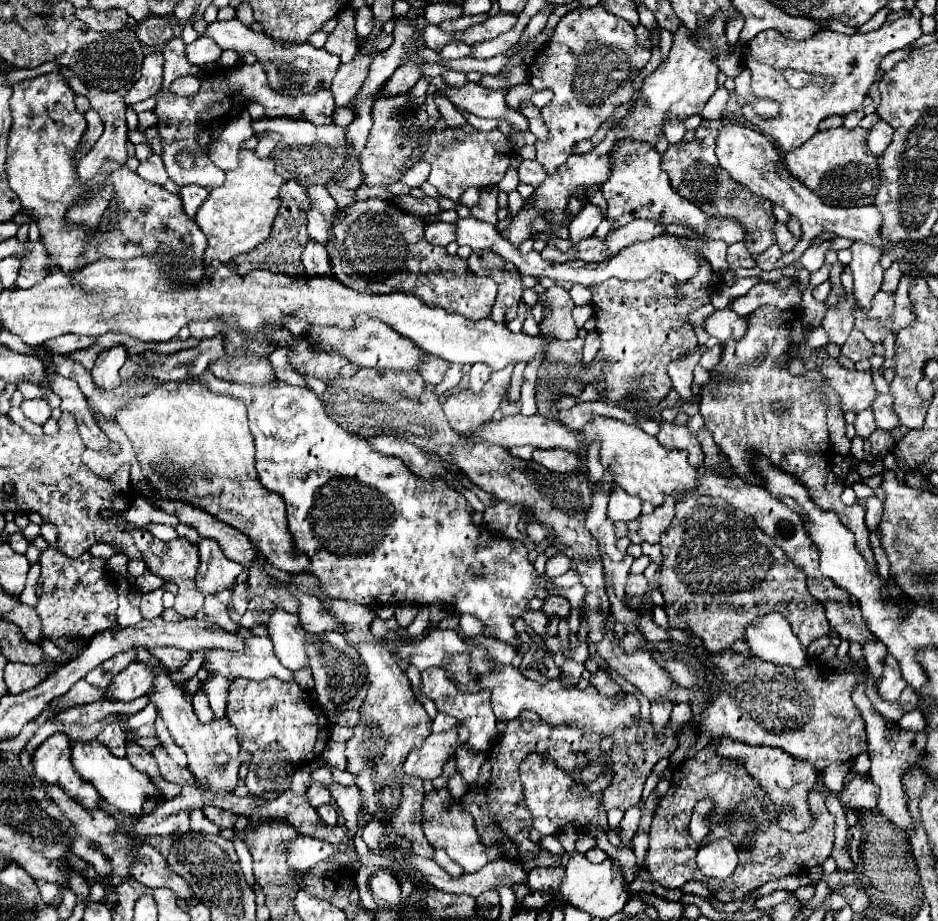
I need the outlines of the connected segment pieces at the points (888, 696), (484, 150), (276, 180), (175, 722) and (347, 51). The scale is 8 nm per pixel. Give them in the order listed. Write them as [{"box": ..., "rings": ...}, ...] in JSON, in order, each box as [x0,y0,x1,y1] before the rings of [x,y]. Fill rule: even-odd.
[{"box":[879,655,907,701],"rings":[[[887,655],[885,659],[885,669],[883,669],[883,677],[879,683],[879,693],[885,701],[897,701],[901,691],[907,687],[905,679],[899,673],[899,663],[895,661],[895,657]]]},{"box":[359,93,515,201],"rings":[[[399,93],[395,97],[381,95],[373,103],[373,129],[369,133],[367,145],[359,157],[363,183],[365,185],[379,185],[379,183],[397,183],[401,175],[407,171],[405,161],[415,155],[419,149],[421,161],[431,163],[429,183],[439,189],[439,193],[447,199],[457,201],[461,193],[475,185],[475,187],[493,187],[503,179],[503,173],[509,169],[515,151],[509,139],[499,131],[493,129],[489,133],[477,131],[471,125],[463,127],[445,127],[437,129],[437,123],[443,123],[443,117],[429,117],[427,105],[415,105],[411,101],[411,93]]]},{"box":[195,151,285,263],"rings":[[[253,151],[239,153],[239,167],[227,173],[225,183],[209,193],[195,215],[195,223],[209,241],[205,251],[207,263],[211,259],[227,263],[239,253],[253,251],[269,237],[271,225],[277,217],[279,189],[283,187],[283,183],[285,181],[277,175],[275,163],[271,159],[259,159]]]},{"box":[149,675,239,793],"rings":[[[167,675],[155,679],[153,689],[149,691],[151,701],[157,707],[157,713],[163,717],[171,737],[175,739],[175,743],[185,751],[187,759],[189,759],[189,771],[195,775],[195,781],[199,787],[207,789],[207,791],[215,791],[215,789],[225,789],[227,793],[231,793],[237,787],[237,769],[239,769],[239,743],[237,743],[237,729],[227,721],[227,719],[215,719],[209,725],[203,725],[197,721],[191,701],[187,701],[189,697],[183,693],[183,689],[175,683],[171,683],[171,679]],[[225,753],[229,757],[229,761],[225,765],[215,765],[211,757]]]},{"box":[325,8,357,63],"rings":[[[351,8],[342,9],[337,15],[337,26],[329,35],[325,49],[327,53],[335,53],[341,57],[341,63],[347,63],[357,53],[357,31],[355,29],[355,13]]]}]

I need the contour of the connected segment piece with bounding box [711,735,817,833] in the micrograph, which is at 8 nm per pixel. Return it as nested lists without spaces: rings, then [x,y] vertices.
[[[727,735],[721,739],[711,741],[711,745],[717,747],[719,755],[735,759],[739,763],[745,765],[747,773],[767,789],[771,803],[775,805],[775,809],[781,815],[789,815],[789,817],[779,817],[779,825],[791,833],[801,833],[803,829],[807,829],[807,825],[811,823],[811,815],[807,809],[807,791],[811,789],[811,785],[815,783],[817,771],[815,767],[811,767],[805,761],[799,761],[795,757],[791,757],[789,753],[781,751],[781,749],[773,749],[773,747],[759,747],[759,745],[747,745],[741,741],[733,741]]]

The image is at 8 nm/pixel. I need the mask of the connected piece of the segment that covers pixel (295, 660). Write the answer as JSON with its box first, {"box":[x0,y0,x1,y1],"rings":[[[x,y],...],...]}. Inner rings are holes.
{"box":[267,609,311,671],"rings":[[[275,609],[267,623],[267,631],[275,645],[275,655],[285,667],[291,671],[311,671],[311,663],[305,653],[305,631],[301,629],[295,615],[285,613],[283,609]]]}

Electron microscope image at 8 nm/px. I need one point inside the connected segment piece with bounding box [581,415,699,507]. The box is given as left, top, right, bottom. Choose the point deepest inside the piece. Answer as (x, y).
(640, 463)

